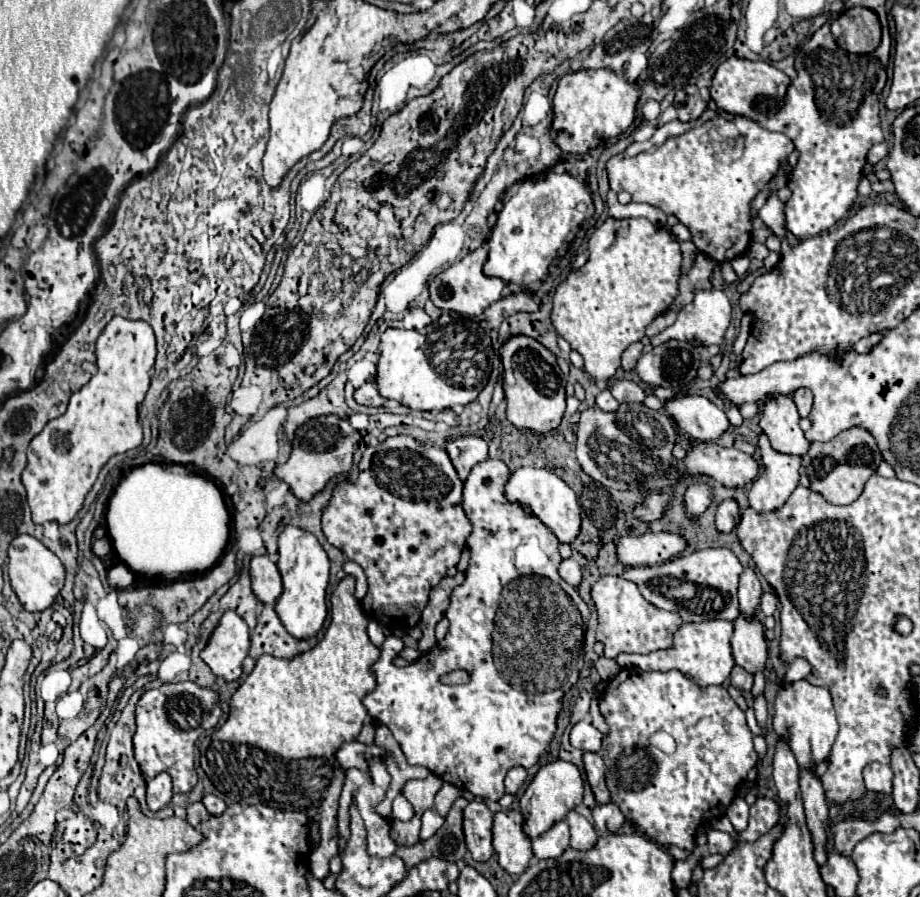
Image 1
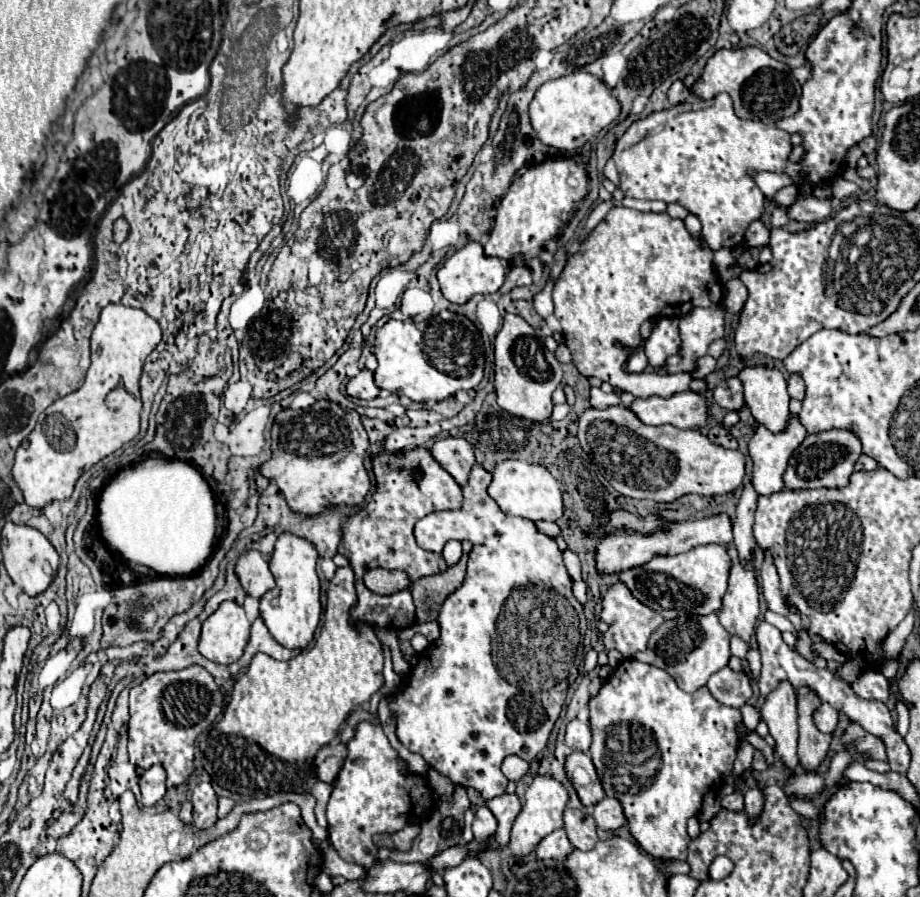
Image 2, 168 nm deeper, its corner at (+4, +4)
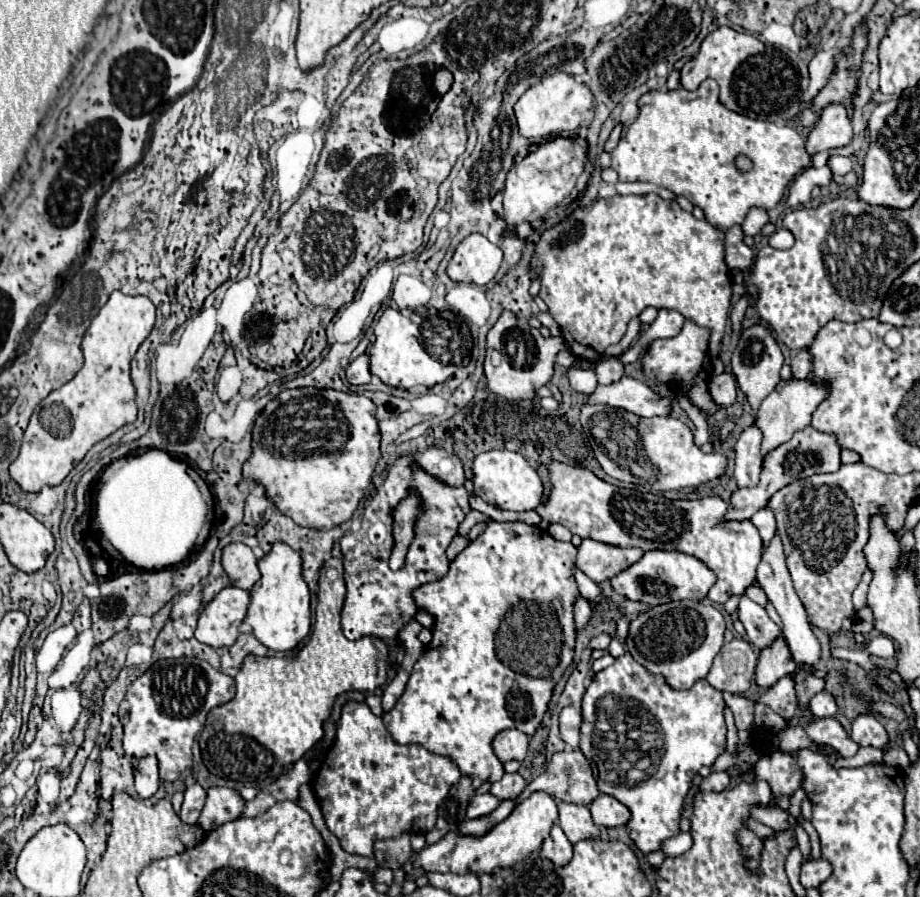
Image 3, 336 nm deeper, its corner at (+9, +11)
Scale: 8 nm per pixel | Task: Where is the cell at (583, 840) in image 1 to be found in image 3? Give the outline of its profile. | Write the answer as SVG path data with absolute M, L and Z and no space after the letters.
M559 803L559 825L571 843L593 839L599 835L599 827L593 823L587 805Z

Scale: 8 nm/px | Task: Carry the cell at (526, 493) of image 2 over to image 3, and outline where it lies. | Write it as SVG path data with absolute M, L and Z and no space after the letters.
M487 451L475 457L473 463L473 483L475 495L479 495L489 505L511 511L527 511L535 509L543 503L543 483L537 471L527 463L527 459L513 451Z

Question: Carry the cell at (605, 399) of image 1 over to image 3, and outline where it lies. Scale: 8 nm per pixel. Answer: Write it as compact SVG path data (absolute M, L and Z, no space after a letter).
M575 361L573 367L569 367L569 383L575 391L579 393L585 393L585 395L591 395L593 389L597 389L597 379L595 379L595 373L593 371L583 371L577 367L579 361Z

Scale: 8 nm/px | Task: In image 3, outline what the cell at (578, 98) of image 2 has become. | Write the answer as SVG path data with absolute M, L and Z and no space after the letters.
M555 73L537 85L529 87L515 103L515 119L523 137L547 137L561 131L577 131L583 125L583 115L591 111L593 95L585 83L579 83L571 73Z

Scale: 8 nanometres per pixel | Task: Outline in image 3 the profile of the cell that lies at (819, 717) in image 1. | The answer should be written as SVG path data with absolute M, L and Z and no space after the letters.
M821 691L811 699L811 715L813 717L819 717L819 719L821 717L833 717L835 711L837 711L835 699L827 691Z

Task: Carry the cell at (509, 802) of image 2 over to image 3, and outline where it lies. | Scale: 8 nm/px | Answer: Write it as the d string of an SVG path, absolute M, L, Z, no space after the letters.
M505 773L501 781L491 785L489 793L493 793L501 801L509 801L509 799L517 799L523 793L523 789L525 789L525 781L519 773L513 773L513 775Z

